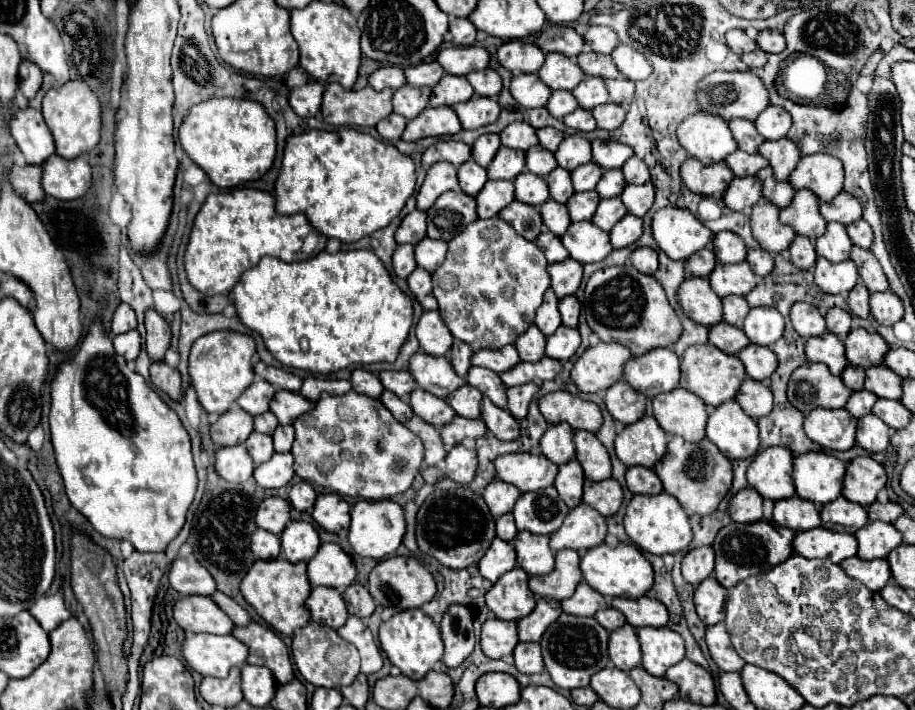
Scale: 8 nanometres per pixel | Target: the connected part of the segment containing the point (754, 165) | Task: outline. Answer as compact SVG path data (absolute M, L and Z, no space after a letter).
M742 150L732 152L724 162L728 164L728 168L730 168L730 170L734 172L734 176L738 176L738 178L742 178L740 172L744 172L744 176L754 176L758 170L762 170L762 168L768 166L766 158L762 158L760 154L746 154L746 152L742 152Z

